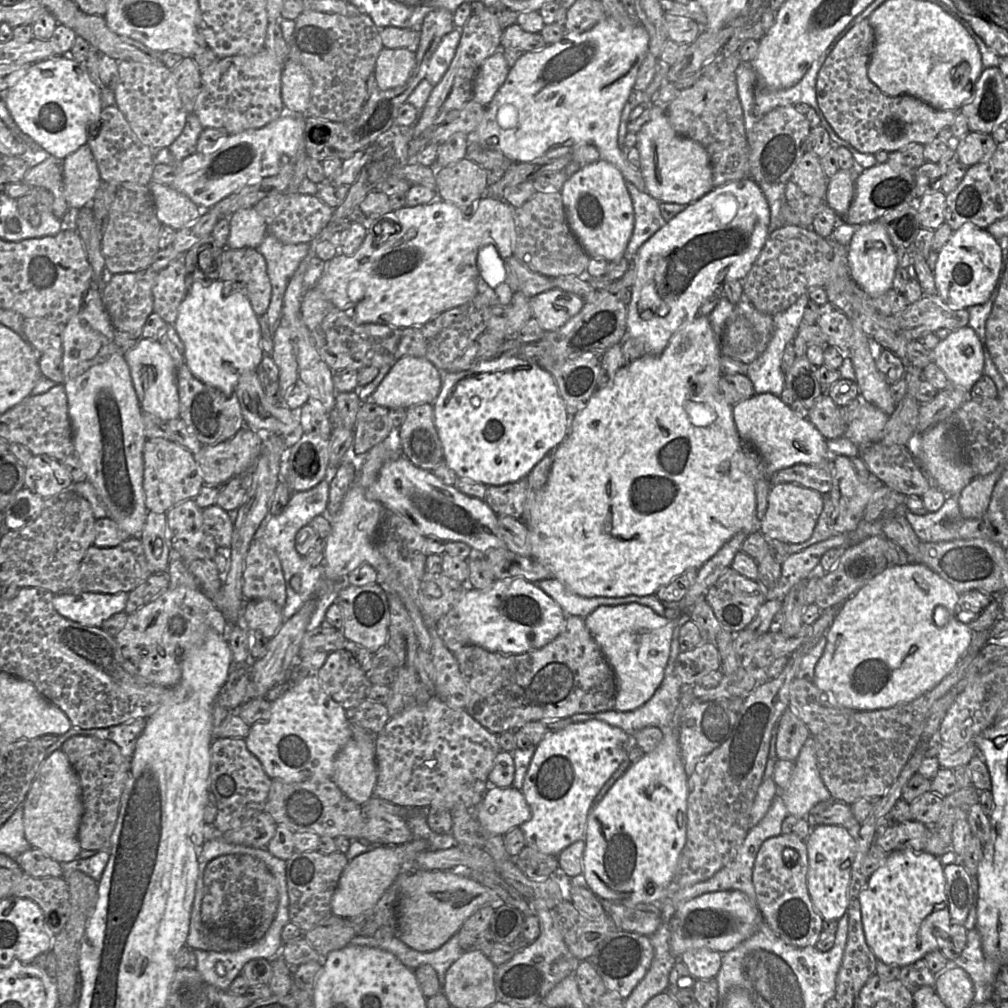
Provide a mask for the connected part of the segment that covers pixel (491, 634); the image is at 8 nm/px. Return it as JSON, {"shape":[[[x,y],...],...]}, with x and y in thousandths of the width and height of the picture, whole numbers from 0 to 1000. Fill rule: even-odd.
{"shape":[[[515,572],[491,575],[488,581],[481,585],[464,582],[451,602],[451,609],[466,639],[500,650],[519,649],[540,642],[560,625],[563,614],[557,601],[532,578]]]}

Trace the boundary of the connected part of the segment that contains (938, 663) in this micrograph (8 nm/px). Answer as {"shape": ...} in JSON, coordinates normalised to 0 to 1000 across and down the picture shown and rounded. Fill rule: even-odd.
{"shape":[[[915,559],[881,562],[832,601],[819,628],[820,638],[809,661],[807,678],[827,697],[847,705],[880,703],[907,695],[928,683],[963,640],[966,626],[949,613],[951,591],[941,577]],[[931,605],[937,608],[934,619],[929,617]]]}

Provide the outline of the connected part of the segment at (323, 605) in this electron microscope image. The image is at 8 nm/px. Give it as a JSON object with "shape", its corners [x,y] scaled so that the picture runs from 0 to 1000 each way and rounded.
{"shape":[[[319,476],[316,480],[304,487],[291,488],[280,509],[274,512],[267,511],[261,516],[253,534],[261,534],[278,555],[284,579],[284,597],[280,603],[282,615],[289,613],[308,594],[313,594],[313,603],[305,622],[305,630],[318,627],[318,618],[322,615],[325,602],[332,597],[336,587],[347,580],[344,574],[328,577],[322,574],[322,564],[319,560],[309,562],[293,543],[295,528],[312,515],[321,510],[324,505],[327,478]]]}

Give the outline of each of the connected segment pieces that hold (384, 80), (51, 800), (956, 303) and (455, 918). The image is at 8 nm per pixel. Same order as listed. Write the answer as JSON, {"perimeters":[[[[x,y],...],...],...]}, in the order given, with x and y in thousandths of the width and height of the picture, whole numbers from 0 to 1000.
{"perimeters":[[[[381,47],[373,60],[372,77],[378,89],[401,84],[413,63],[413,52],[405,48],[386,49]]],[[[61,743],[46,750],[42,756],[23,797],[23,803],[25,830],[32,840],[59,856],[70,855],[77,851],[81,843],[77,832],[77,822],[82,809],[80,780],[76,767]]],[[[956,221],[945,229],[931,251],[926,270],[930,292],[943,307],[960,307],[975,302],[987,285],[994,259],[991,240],[978,227]]],[[[411,863],[398,865],[392,872],[396,892],[394,896],[394,929],[406,939],[425,944],[437,940],[458,917],[480,898],[492,900],[500,896],[487,882],[471,872],[445,863]]]]}

